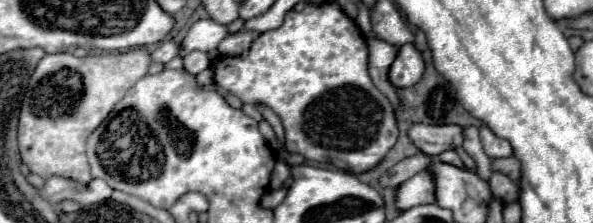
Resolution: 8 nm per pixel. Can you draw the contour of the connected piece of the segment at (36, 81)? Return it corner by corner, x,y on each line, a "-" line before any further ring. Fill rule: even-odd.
133,49
127,53
87,55
81,59
69,53
45,55
31,75
29,87
23,97
23,107
19,113
19,131
17,131
19,155
21,155
21,161
29,167
29,171
35,175
41,175
43,179
51,175
61,175
81,183
89,183
91,173
89,173
89,163
85,155
87,137
111,113
115,103
123,99
127,89
135,85
135,81
139,81
147,73
149,65
151,65
151,57
147,49

